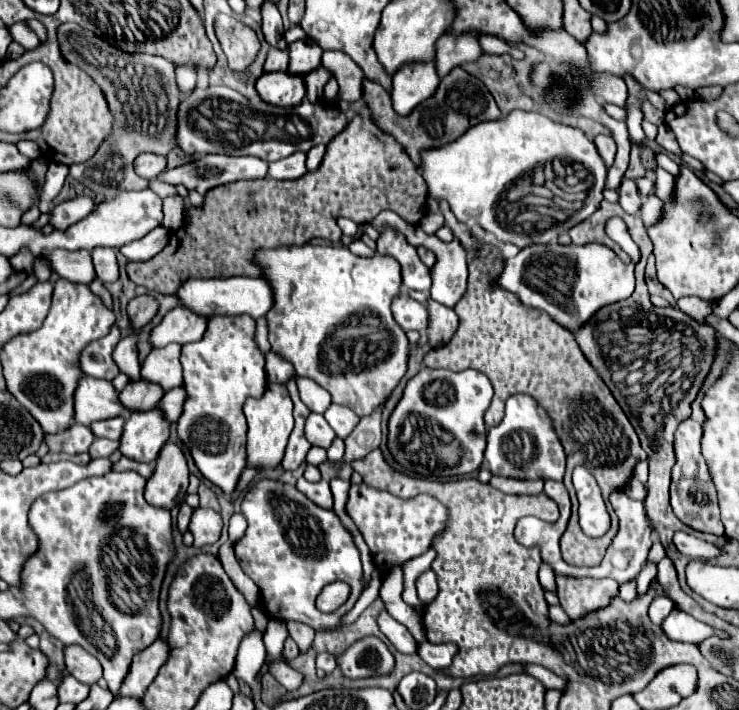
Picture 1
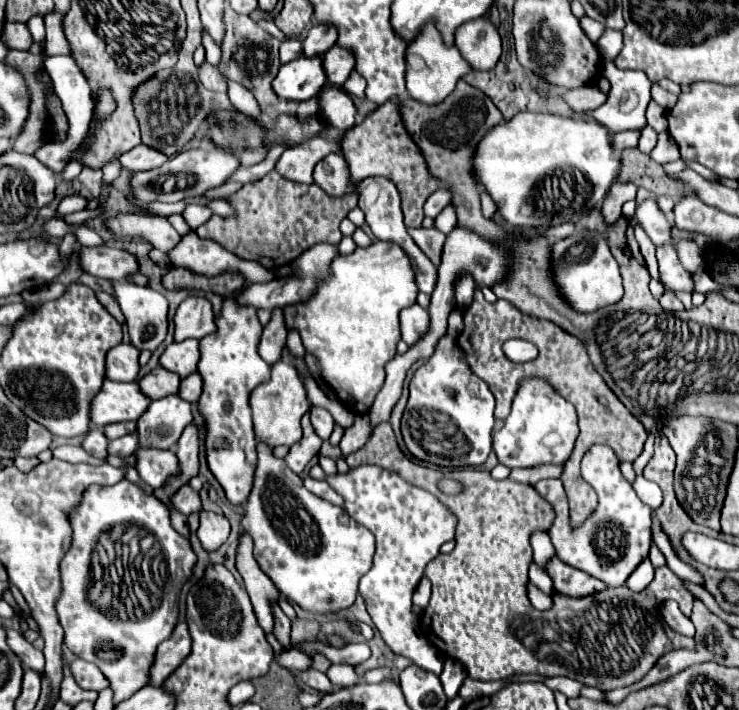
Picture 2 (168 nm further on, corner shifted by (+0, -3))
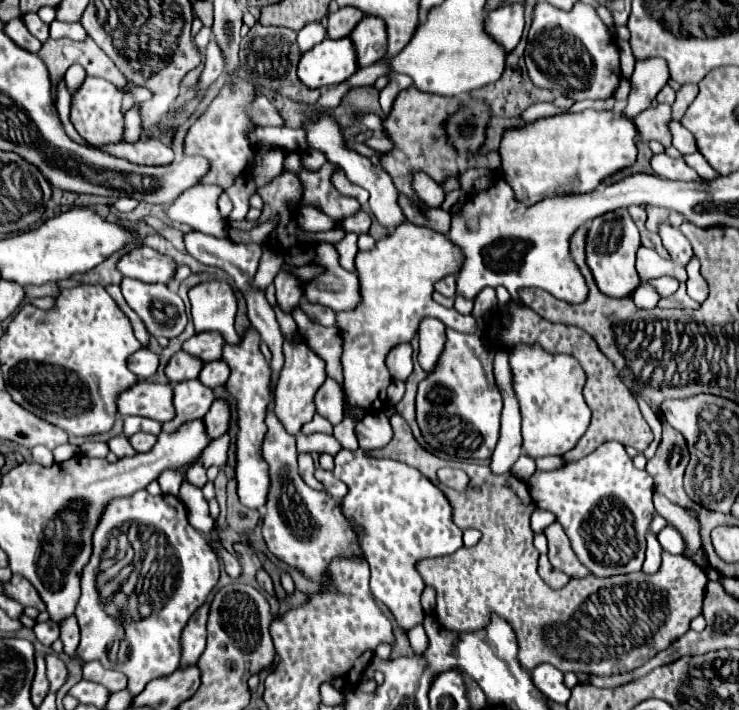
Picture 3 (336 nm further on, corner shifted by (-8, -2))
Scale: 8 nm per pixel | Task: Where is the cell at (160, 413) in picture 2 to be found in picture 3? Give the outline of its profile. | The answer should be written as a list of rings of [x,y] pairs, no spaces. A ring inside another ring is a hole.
[[[199,378],[195,380],[183,380],[183,382],[175,382],[173,384],[173,404],[177,410],[177,416],[173,422],[163,424],[165,432],[173,432],[175,428],[179,428],[183,422],[187,420],[195,420],[195,418],[203,418],[211,406],[211,402],[215,400],[213,390],[207,388],[205,384],[201,384]]]

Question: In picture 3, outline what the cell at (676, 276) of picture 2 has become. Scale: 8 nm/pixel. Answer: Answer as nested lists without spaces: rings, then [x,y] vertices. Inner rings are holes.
[[[661,276],[661,278],[653,278],[653,280],[641,280],[641,284],[651,284],[659,292],[661,298],[667,298],[667,296],[675,294],[677,288],[679,288],[679,282],[675,278],[671,278],[671,276]]]

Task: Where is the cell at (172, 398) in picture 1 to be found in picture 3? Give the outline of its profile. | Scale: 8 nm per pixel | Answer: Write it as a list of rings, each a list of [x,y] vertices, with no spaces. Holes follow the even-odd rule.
[[[213,360],[213,362],[207,362],[199,374],[199,380],[209,386],[209,388],[215,388],[215,386],[221,386],[225,384],[229,378],[229,368],[227,368],[227,362],[225,360]]]

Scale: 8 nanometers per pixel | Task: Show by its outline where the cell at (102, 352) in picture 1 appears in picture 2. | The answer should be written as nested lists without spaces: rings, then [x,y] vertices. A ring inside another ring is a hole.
[[[119,343],[107,353],[107,379],[111,381],[135,381],[139,373],[139,351],[131,345]]]

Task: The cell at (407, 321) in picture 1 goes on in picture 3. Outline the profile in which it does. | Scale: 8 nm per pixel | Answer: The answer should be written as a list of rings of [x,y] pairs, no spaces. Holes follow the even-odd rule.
[[[423,318],[419,324],[419,366],[425,372],[433,372],[439,354],[445,348],[445,324],[437,318]]]

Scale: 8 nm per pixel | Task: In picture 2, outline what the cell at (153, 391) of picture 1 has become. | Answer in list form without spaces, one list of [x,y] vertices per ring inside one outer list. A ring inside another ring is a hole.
[[[155,367],[149,375],[139,379],[137,383],[139,383],[143,395],[147,395],[149,399],[159,399],[159,397],[167,397],[167,395],[177,393],[181,379],[179,379],[179,375],[175,375],[167,369]]]

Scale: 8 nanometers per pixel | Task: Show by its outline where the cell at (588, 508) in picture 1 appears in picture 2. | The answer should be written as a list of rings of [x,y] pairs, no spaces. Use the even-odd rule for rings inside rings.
[[[593,445],[581,461],[581,477],[597,491],[599,507],[597,511],[579,527],[571,529],[567,495],[561,479],[543,479],[535,485],[535,489],[555,507],[555,521],[549,529],[549,537],[557,551],[557,557],[579,569],[589,573],[591,577],[601,579],[611,587],[619,587],[627,581],[627,577],[637,569],[637,565],[649,555],[649,547],[653,541],[651,535],[651,509],[641,503],[635,495],[631,483],[627,483],[619,471],[619,461],[607,445]]]

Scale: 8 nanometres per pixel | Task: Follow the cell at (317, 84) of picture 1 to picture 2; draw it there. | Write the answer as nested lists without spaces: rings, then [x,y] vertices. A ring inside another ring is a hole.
[[[337,45],[323,55],[323,69],[327,69],[327,83],[335,87],[341,87],[345,83],[353,65],[355,65],[353,53]]]

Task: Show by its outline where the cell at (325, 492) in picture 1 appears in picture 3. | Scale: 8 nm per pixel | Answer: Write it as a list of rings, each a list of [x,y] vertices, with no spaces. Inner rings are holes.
[[[317,468],[317,470],[315,470],[315,478],[325,486],[325,490],[327,490],[331,496],[343,498],[343,496],[347,494],[347,486],[345,486],[341,480],[337,480],[337,478],[333,476],[333,472],[327,472],[327,470],[323,470],[323,468]]]

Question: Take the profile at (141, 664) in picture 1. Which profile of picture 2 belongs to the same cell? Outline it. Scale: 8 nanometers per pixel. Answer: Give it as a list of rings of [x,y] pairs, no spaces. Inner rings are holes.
[[[177,623],[171,637],[165,639],[155,651],[155,663],[151,663],[149,685],[161,685],[189,655],[191,637],[185,623]]]

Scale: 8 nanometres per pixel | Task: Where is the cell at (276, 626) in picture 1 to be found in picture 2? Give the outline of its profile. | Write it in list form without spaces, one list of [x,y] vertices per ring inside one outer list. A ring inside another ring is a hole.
[[[289,649],[289,651],[281,651],[281,653],[275,653],[275,659],[273,659],[279,667],[285,667],[285,669],[297,669],[297,671],[305,671],[311,667],[311,659],[297,651],[297,649]]]

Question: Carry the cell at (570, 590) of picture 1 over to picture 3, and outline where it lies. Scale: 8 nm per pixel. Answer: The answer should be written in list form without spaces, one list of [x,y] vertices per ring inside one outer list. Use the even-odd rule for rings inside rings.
[[[553,522],[551,526],[547,526],[543,530],[543,534],[547,536],[549,542],[549,560],[555,568],[563,570],[565,574],[569,574],[571,578],[585,578],[591,572],[577,560],[575,552],[571,552],[571,544],[561,528],[559,522]]]

